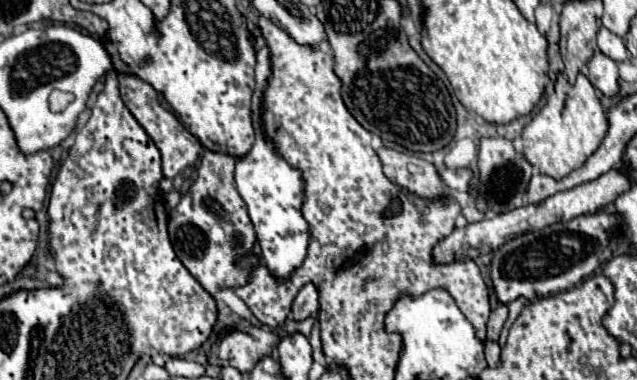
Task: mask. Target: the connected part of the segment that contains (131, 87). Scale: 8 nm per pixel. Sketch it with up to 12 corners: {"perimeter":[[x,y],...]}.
{"perimeter":[[117,74],[121,98],[175,178],[205,148],[159,102],[157,90]]}

